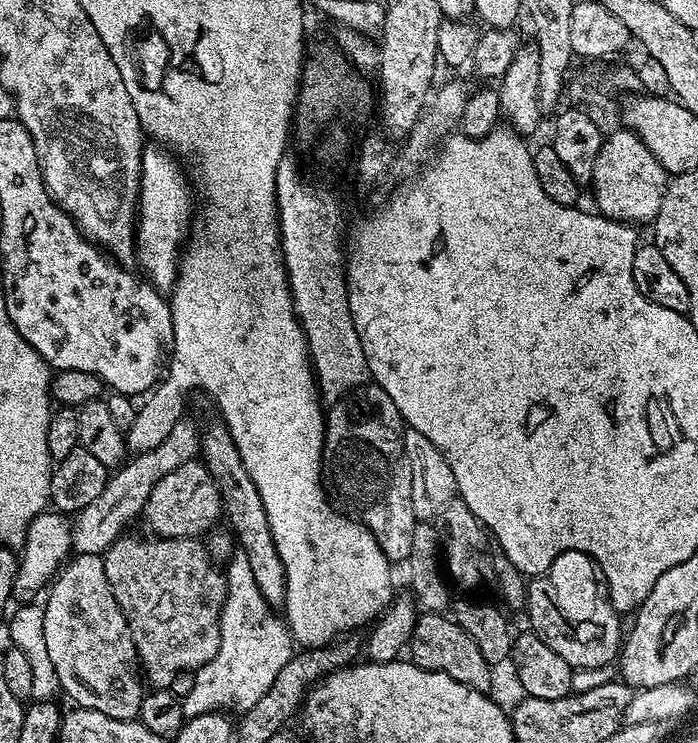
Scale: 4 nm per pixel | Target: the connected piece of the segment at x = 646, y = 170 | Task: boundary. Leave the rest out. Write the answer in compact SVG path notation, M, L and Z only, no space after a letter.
M631 130L608 132L602 150L598 150L598 162L594 162L594 174L590 191L596 199L595 211L608 220L619 220L621 224L641 226L655 221L658 210L662 210L662 198L670 183L670 175L650 152L646 142Z

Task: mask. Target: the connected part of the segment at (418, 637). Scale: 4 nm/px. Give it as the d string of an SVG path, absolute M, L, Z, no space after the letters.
M439 612L421 615L414 626L411 650L411 663L419 668L428 672L441 672L479 692L488 692L491 689L493 665L489 664L486 658L482 658L482 650L478 650L474 638L470 638L470 634L466 634L466 630L458 627L455 619L447 615Z

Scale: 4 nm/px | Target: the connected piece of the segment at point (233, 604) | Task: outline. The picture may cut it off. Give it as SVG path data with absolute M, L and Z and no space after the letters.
M239 546L233 549L224 573L228 590L219 620L218 654L193 673L193 689L181 701L186 718L228 710L224 708L230 706L238 714L248 712L268 692L279 671L294 654L294 641L287 623L270 612L268 601L254 581L250 560Z

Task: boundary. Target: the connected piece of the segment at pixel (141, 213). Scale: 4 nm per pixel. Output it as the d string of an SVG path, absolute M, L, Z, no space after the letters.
M145 147L144 157L140 163L134 256L138 264L140 260L145 274L149 276L145 277L150 281L152 287L157 290L171 289L172 285L176 283L182 245L190 232L188 223L192 220L191 195L193 196L193 193L190 191L185 169L163 147Z

